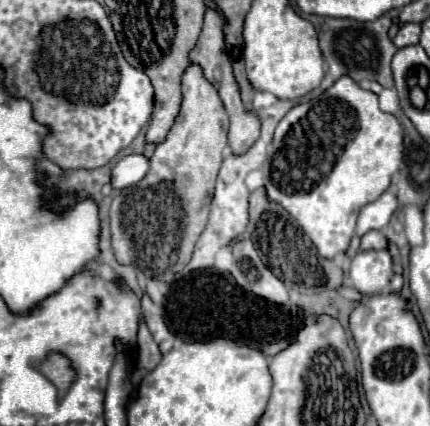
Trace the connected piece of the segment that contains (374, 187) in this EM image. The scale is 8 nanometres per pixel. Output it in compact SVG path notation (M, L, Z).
M342 76L340 80L334 82L334 86L330 86L324 94L320 94L318 98L310 100L310 102L304 102L304 104L298 104L294 106L278 124L276 128L276 134L274 134L274 142L272 142L272 150L268 152L268 158L264 160L264 166L262 166L262 172L264 172L264 182L266 182L266 192L268 192L268 198L278 202L280 206L284 206L288 210L288 214L300 224L300 228L304 230L304 234L314 242L314 246L318 248L320 256L324 258L334 258L338 252L344 252L354 236L354 226L356 226L356 218L358 218L358 212L362 206L374 202L382 192L388 190L390 182L392 182L392 176L398 172L400 164L404 160L404 128L400 124L400 120L394 116L394 114L388 114L388 112L382 112L380 106L378 106L378 94L370 92L370 90L364 90L360 88L350 76Z

